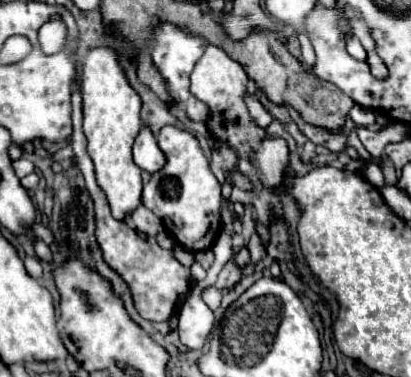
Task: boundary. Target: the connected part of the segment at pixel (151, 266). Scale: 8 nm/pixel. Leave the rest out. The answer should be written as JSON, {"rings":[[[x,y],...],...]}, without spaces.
{"rings":[[[75,83],[75,87],[73,87],[73,135],[71,135],[71,147],[75,151],[77,165],[79,165],[81,173],[83,173],[83,177],[85,177],[87,193],[89,193],[89,197],[93,201],[93,209],[95,209],[95,237],[97,237],[99,249],[103,251],[103,261],[115,273],[119,273],[123,277],[123,281],[129,285],[135,309],[137,309],[137,313],[143,319],[149,319],[149,321],[169,321],[173,317],[177,301],[181,297],[185,297],[189,293],[189,289],[191,289],[191,273],[179,261],[173,259],[171,251],[161,249],[155,239],[139,235],[135,229],[127,227],[125,221],[119,221],[119,219],[115,219],[111,215],[111,209],[107,205],[105,193],[101,191],[101,187],[97,187],[95,171],[93,171],[93,161],[87,155],[87,139],[85,139],[85,133],[83,133],[81,125],[83,125],[83,99],[81,99],[79,85]]]}

